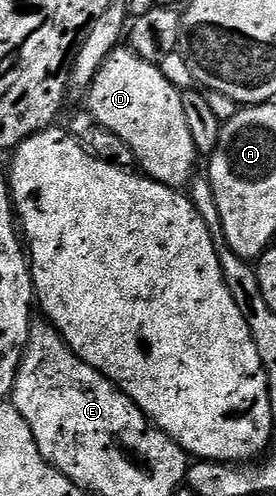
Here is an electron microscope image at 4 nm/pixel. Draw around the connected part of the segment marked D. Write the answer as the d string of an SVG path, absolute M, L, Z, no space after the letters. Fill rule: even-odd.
M128 46L117 47L103 62L88 91L88 111L100 126L128 142L128 150L132 150L137 167L145 175L182 190L195 175L194 159L199 159L200 153L194 148L184 119L182 92L162 70L159 65L140 59Z

